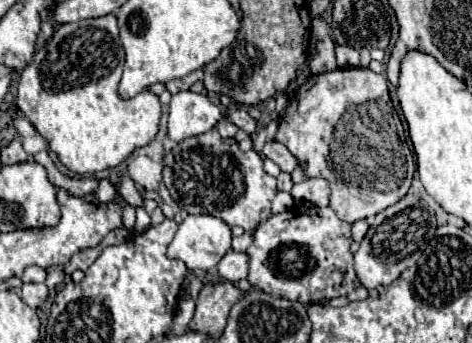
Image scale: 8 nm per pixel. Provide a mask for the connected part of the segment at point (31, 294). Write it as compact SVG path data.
M23 284L21 286L21 300L29 304L31 308L39 308L47 298L47 286L45 284Z

